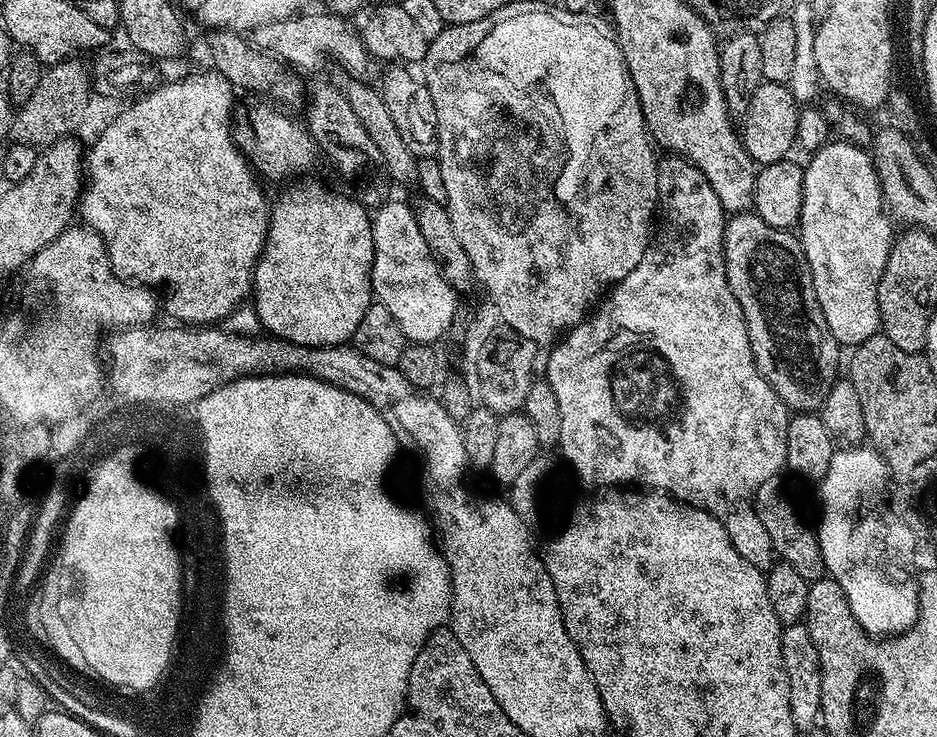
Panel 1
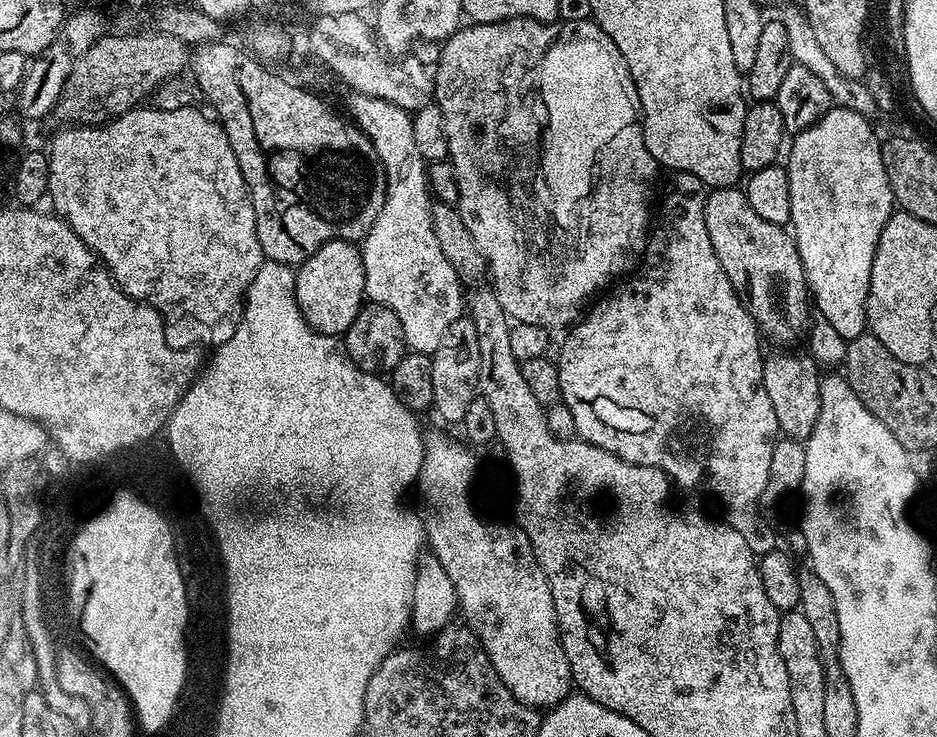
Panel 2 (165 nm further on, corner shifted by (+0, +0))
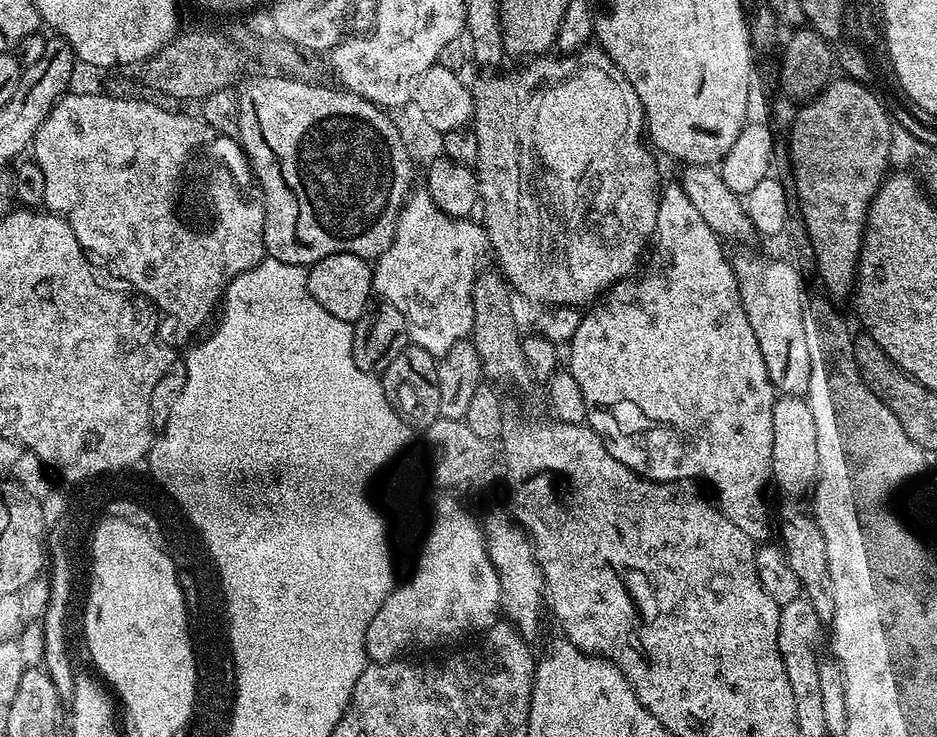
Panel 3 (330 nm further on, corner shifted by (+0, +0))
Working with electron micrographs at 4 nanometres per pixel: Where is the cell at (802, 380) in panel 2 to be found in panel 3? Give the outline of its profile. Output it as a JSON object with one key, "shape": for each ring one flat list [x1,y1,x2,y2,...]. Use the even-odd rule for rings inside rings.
{"shape":[[748,246,741,248,744,249,737,256,731,257,732,269,746,310,746,318,750,318,754,338,758,338,758,346,762,350,762,362,766,362,766,374,770,374,770,382,780,396,807,397,810,386,810,349,806,347,806,329,802,323,806,295,804,296,803,290,800,289,801,273,794,266,782,260,775,260,763,251,751,252]]}

